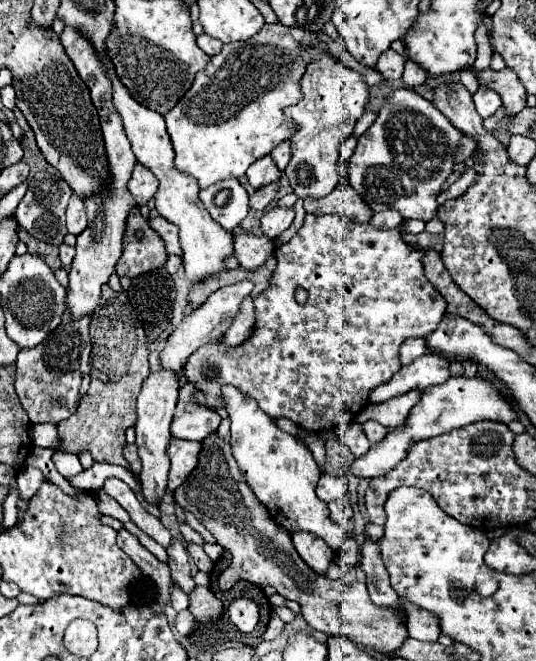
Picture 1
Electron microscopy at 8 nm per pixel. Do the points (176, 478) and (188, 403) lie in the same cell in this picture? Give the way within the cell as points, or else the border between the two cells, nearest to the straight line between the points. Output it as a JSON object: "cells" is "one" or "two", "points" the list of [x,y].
{"cells":"two","points":[[172,436],[177,437],[177,439],[188,439],[189,441],[201,442]]}

